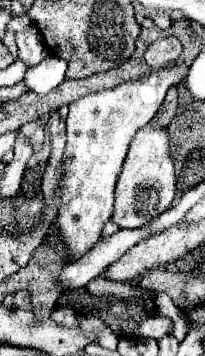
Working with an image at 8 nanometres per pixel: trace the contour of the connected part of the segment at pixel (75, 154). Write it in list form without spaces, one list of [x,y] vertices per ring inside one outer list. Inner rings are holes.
[[[177,63],[163,67],[135,81],[121,83],[99,93],[89,93],[69,103],[67,115],[67,147],[65,147],[65,177],[61,181],[61,205],[57,227],[67,239],[73,259],[85,255],[99,239],[101,229],[113,213],[115,183],[125,163],[129,143],[137,129],[149,123],[165,101],[167,89],[179,85],[189,73],[189,65]]]

